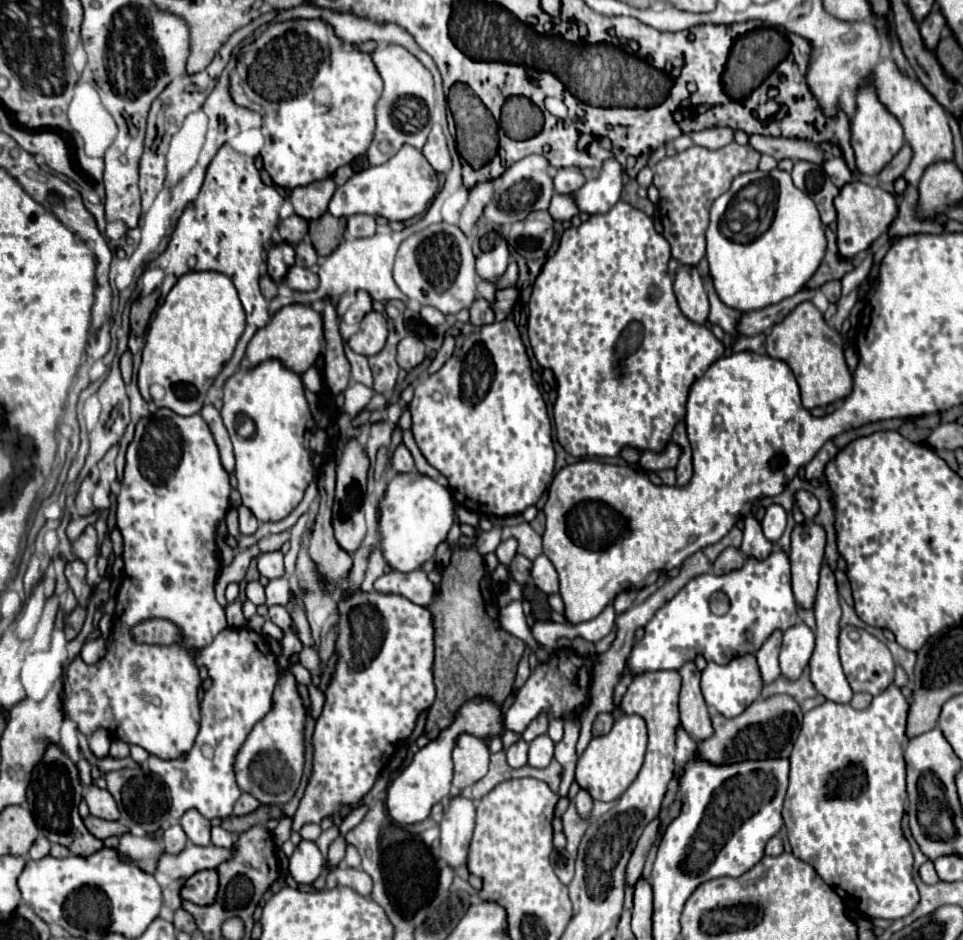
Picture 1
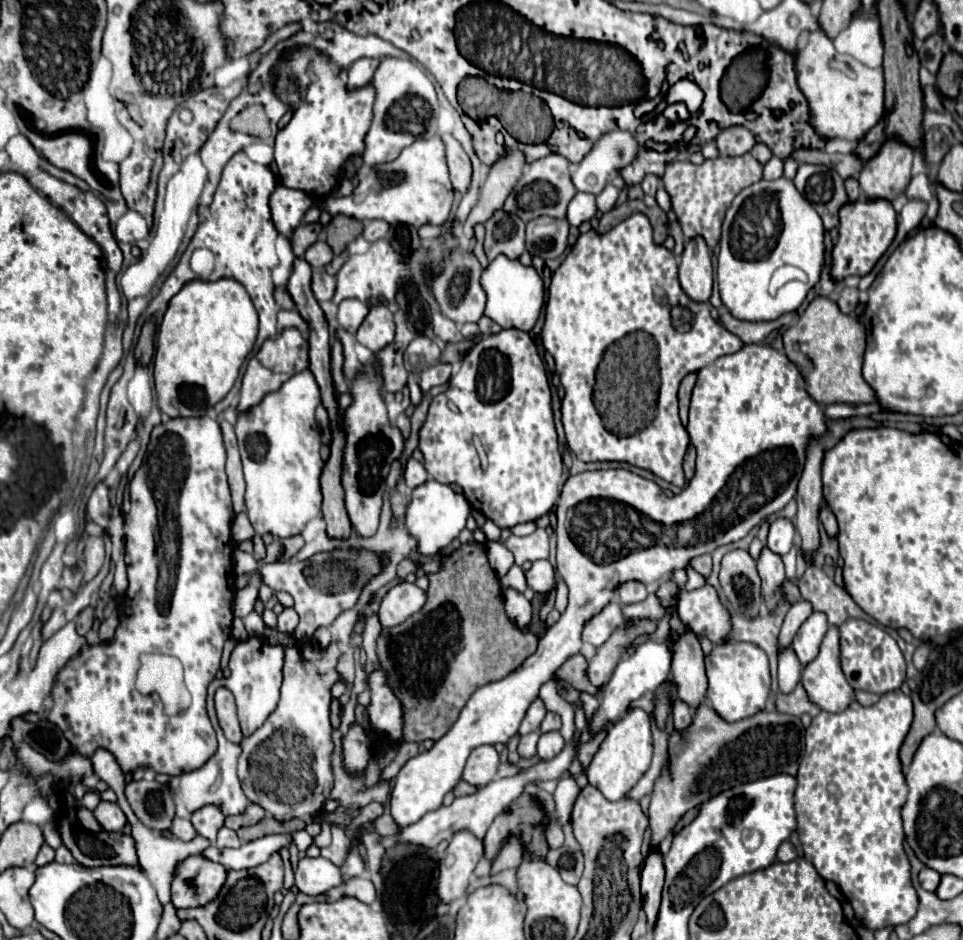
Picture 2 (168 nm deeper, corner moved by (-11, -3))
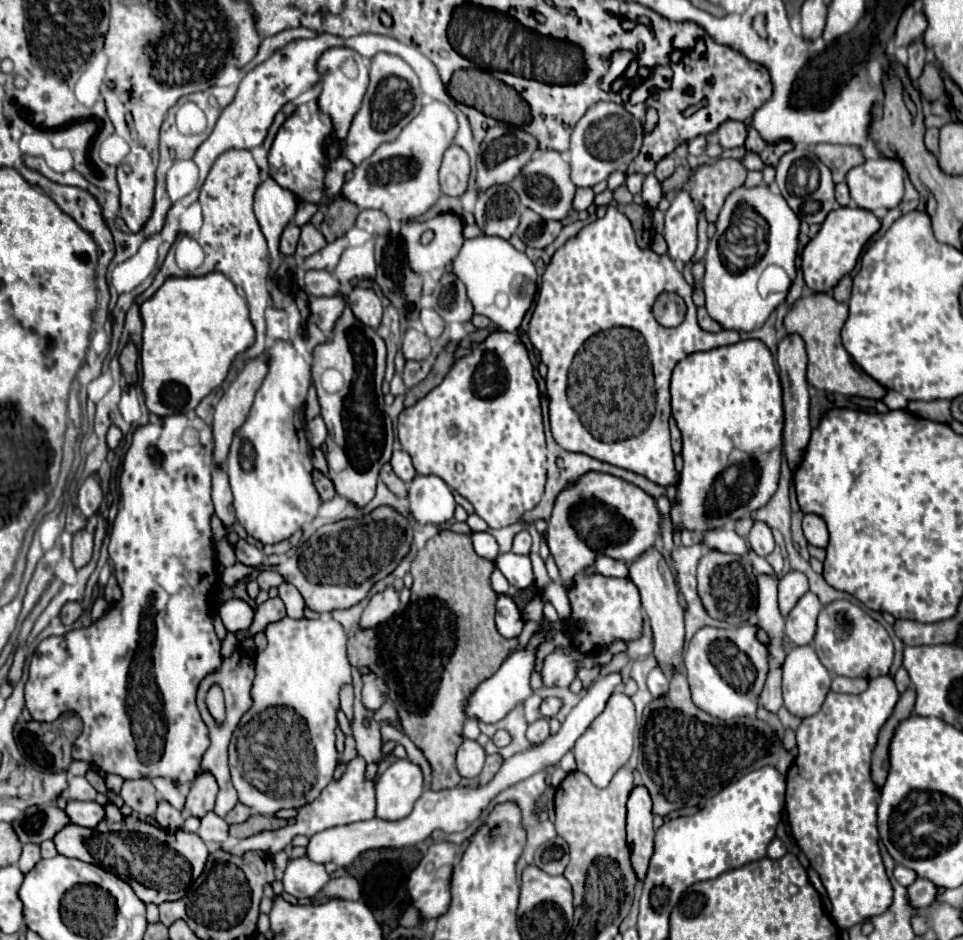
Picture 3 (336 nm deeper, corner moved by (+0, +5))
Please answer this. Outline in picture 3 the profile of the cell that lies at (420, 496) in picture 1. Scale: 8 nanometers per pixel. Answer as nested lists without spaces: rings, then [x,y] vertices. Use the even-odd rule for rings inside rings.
[[[415,476],[409,486],[409,512],[417,524],[443,524],[453,518],[451,488],[439,476]]]

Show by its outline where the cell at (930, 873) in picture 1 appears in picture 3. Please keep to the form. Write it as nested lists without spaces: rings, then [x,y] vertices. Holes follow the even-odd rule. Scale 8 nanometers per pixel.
[[[901,864],[895,866],[893,876],[895,876],[897,882],[903,884],[903,886],[911,886],[911,884],[917,880],[917,874],[915,874],[911,868],[905,868],[905,866],[901,866]]]

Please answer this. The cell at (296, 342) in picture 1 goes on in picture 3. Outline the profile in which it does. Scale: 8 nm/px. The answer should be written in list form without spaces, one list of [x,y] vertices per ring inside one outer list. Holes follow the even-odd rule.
[[[257,356],[253,360],[245,360],[243,368],[237,372],[235,380],[231,382],[229,390],[221,396],[219,404],[215,406],[215,420],[213,420],[213,438],[215,438],[215,452],[213,452],[213,458],[215,458],[215,464],[223,466],[225,464],[225,458],[227,458],[227,452],[229,452],[229,444],[231,444],[231,436],[235,434],[235,430],[243,424],[243,420],[247,418],[247,412],[253,404],[253,398],[255,398],[255,392],[259,390],[261,382],[265,380],[269,372],[269,362],[263,358],[263,356]]]

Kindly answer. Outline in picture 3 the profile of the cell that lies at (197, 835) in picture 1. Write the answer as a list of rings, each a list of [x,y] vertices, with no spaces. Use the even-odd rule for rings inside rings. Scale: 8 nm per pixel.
[[[197,776],[195,782],[191,784],[191,790],[187,794],[187,802],[185,802],[185,810],[195,816],[195,818],[203,818],[207,812],[213,810],[215,806],[215,798],[217,798],[217,784],[213,776]]]

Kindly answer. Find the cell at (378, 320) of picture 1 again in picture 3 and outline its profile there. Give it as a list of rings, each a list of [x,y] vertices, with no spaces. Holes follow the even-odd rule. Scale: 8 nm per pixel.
[[[353,288],[353,292],[349,294],[349,306],[355,314],[357,320],[361,320],[365,326],[377,328],[381,324],[381,300],[377,298],[377,294],[373,290],[365,290],[365,288]]]

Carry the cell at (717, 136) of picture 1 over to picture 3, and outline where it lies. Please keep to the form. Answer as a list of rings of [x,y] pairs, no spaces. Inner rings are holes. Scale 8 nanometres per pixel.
[[[727,120],[717,128],[717,136],[719,136],[719,144],[723,150],[729,148],[737,148],[745,144],[747,138],[747,128],[743,126],[743,122],[735,122],[735,120]]]

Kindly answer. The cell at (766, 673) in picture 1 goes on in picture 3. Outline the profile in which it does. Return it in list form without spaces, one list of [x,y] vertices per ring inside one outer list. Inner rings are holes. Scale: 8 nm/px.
[[[789,572],[779,580],[779,610],[783,616],[791,612],[791,608],[799,602],[799,598],[809,590],[807,576],[801,572]]]

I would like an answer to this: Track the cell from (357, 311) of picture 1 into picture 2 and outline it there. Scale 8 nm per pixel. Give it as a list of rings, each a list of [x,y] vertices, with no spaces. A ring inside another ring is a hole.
[[[342,300],[342,304],[338,304],[336,320],[346,332],[356,334],[358,326],[364,322],[368,312],[370,312],[370,308],[360,300]]]

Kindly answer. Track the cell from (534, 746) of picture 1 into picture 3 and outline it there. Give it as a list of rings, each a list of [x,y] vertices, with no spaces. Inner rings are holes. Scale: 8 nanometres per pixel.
[[[539,718],[533,724],[529,724],[529,728],[527,728],[527,740],[531,744],[541,744],[547,736],[549,736],[549,722],[545,718]]]

